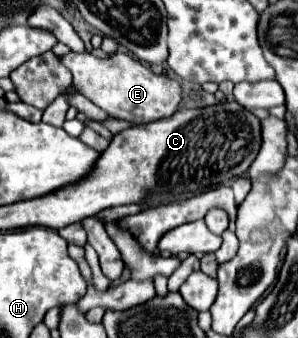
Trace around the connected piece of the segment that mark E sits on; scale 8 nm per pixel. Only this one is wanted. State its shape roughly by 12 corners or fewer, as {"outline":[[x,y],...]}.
{"outline":[[68,52],[72,86],[118,120],[176,112],[182,90],[124,52]]}

